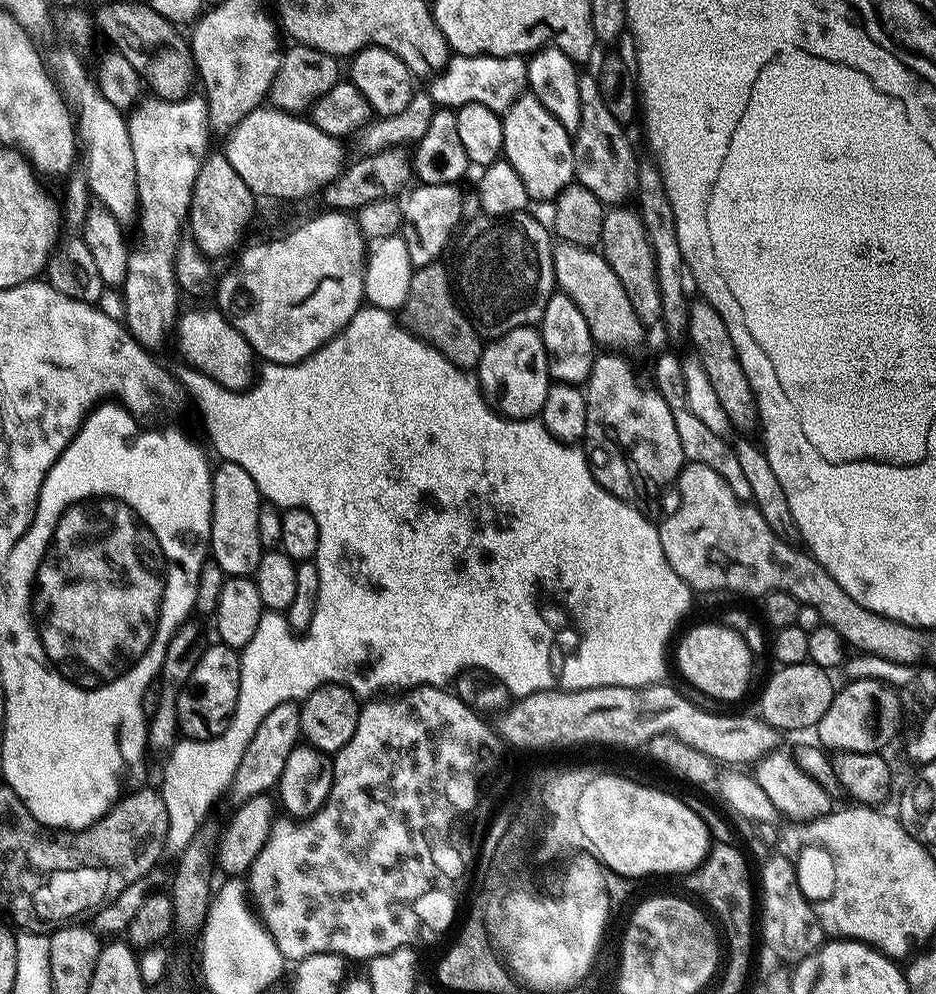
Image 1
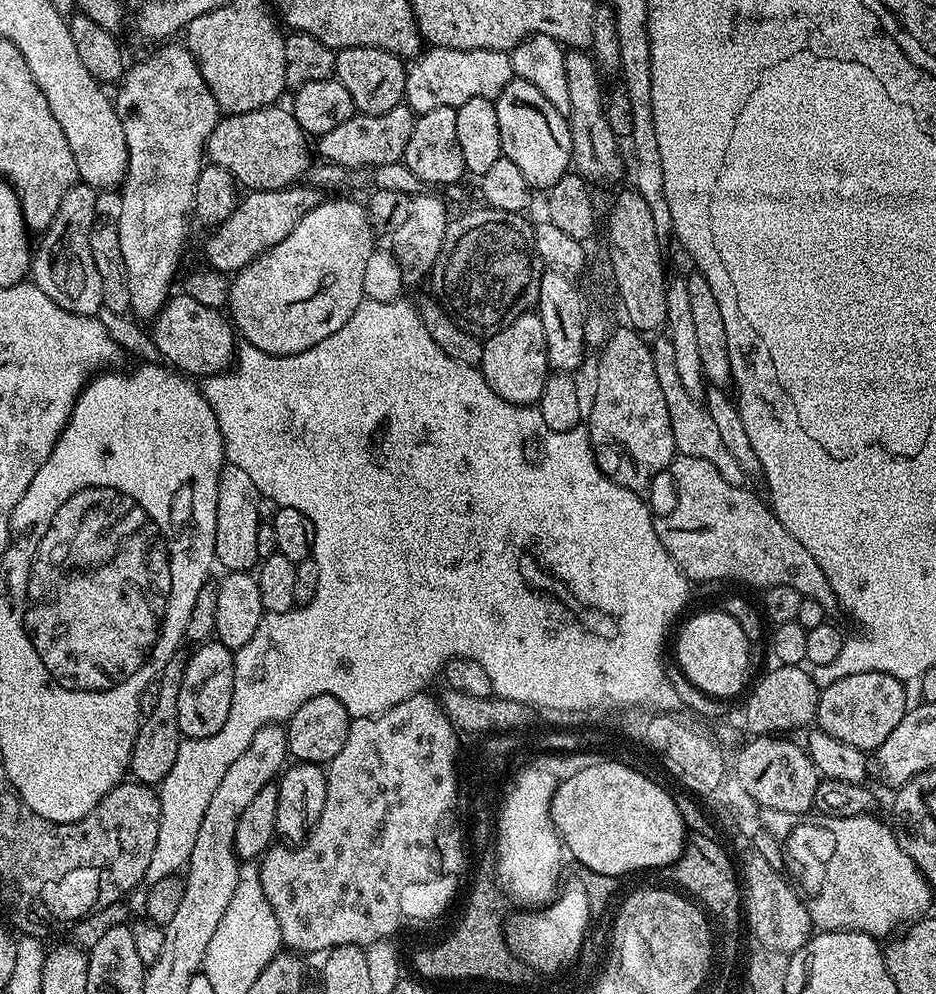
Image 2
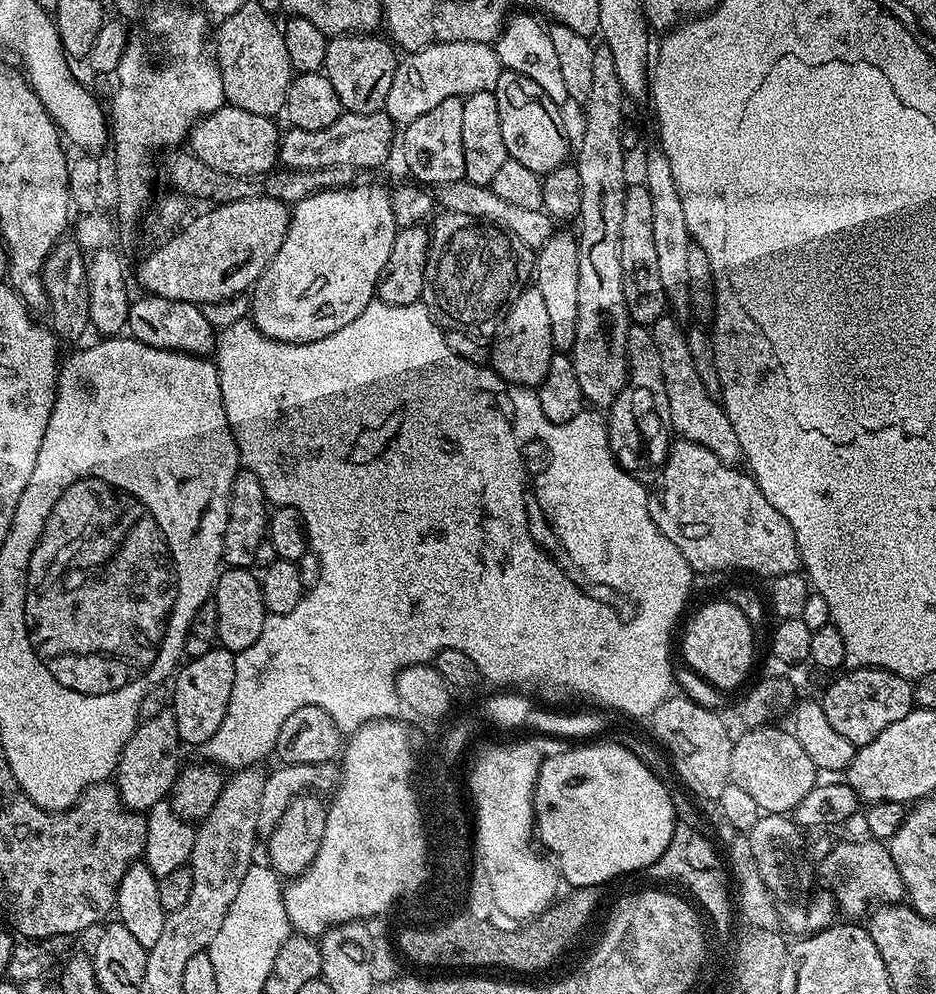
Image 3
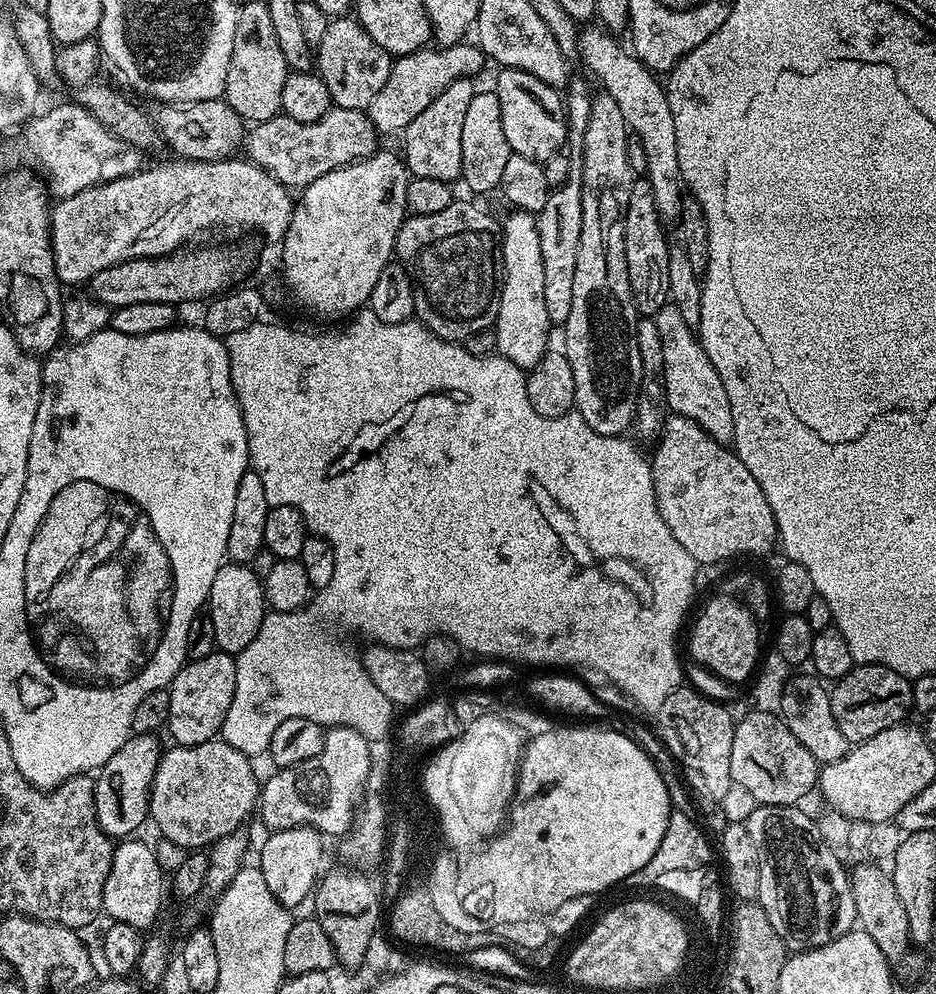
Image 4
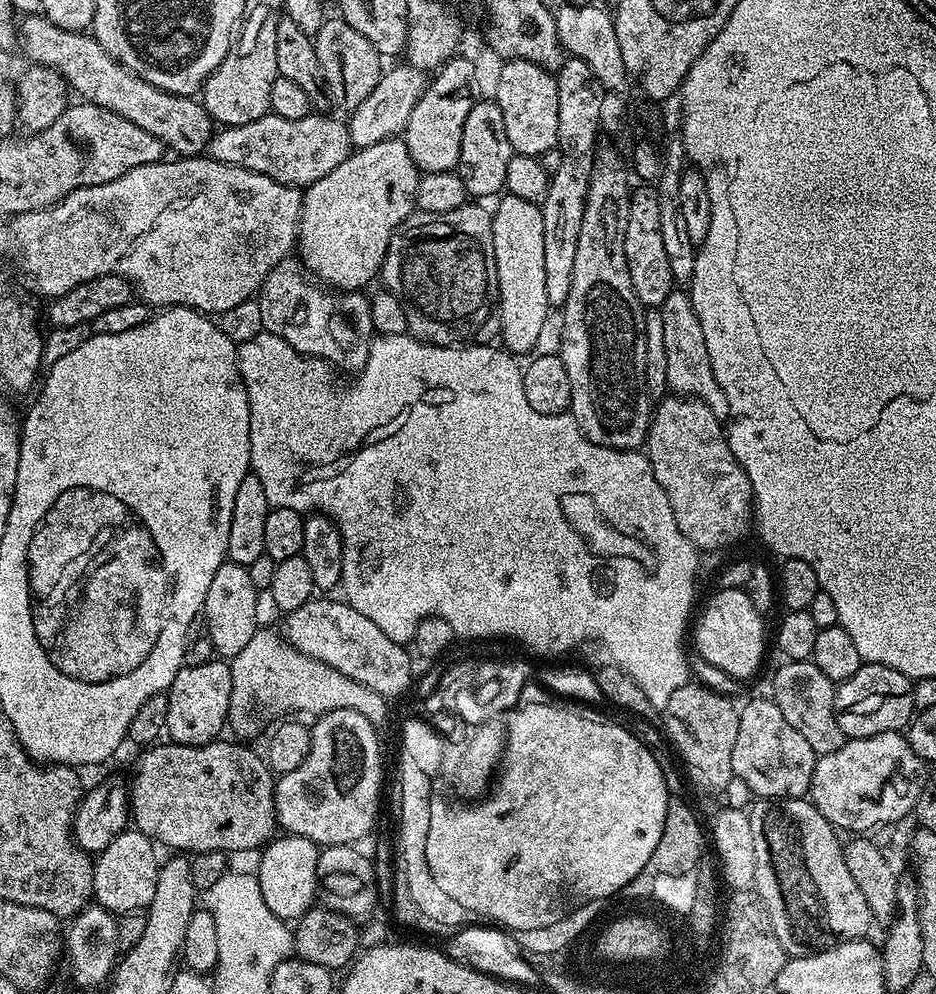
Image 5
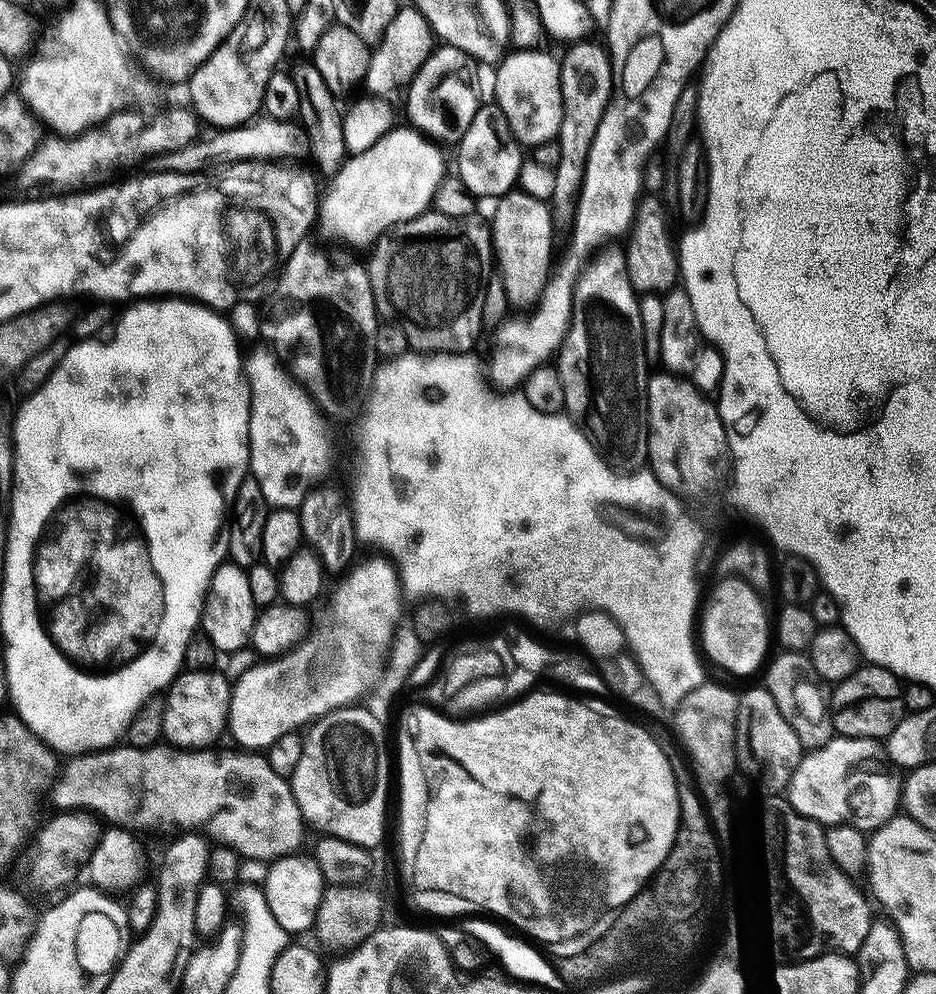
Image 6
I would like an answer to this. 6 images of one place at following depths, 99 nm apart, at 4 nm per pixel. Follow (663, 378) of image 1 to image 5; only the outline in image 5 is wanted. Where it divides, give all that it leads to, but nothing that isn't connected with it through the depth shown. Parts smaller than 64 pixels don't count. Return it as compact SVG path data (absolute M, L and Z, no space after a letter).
M674 290L659 306L662 314L662 338L666 350L666 362L662 372L668 379L673 393L691 396L701 400L710 408L710 414L721 418L728 416L728 403L722 386L718 386L718 378L712 369L710 354L706 350L706 334L702 334L702 326L698 322L698 314L692 305L691 295L684 290Z

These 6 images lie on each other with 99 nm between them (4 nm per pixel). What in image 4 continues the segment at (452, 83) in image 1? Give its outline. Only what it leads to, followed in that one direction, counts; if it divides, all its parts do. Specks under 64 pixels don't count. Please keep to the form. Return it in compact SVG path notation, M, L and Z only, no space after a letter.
M468 42L449 43L445 47L449 47L445 52L435 52L432 46L425 46L419 52L411 52L393 59L390 78L386 78L386 86L382 86L382 90L378 90L374 102L370 102L370 106L366 110L368 117L372 120L372 125L376 127L377 133L403 133L404 128L410 126L410 122L414 122L414 118L418 118L418 114L422 114L422 110L426 110L426 106L430 106L430 102L434 102L434 98L438 98L438 94L442 94L442 90L446 90L446 86L450 86L450 82L458 82L465 78L476 78L476 75L480 72L480 67L486 64L486 57L475 43L464 43Z

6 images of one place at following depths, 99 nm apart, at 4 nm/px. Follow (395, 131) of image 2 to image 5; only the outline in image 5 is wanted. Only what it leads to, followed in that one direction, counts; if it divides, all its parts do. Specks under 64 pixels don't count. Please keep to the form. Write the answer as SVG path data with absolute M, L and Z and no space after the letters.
M269 114L254 122L221 127L208 144L207 155L223 164L233 164L235 168L245 168L260 176L269 176L279 184L287 184L297 190L307 189L308 185L338 170L338 166L342 166L342 162L346 162L354 151L352 135L343 119L340 121L336 116L316 115L309 114L306 118L291 120Z

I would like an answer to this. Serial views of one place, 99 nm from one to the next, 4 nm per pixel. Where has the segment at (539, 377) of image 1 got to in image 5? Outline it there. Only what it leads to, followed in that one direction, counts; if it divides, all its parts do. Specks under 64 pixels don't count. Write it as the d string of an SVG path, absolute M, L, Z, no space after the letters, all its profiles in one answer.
M510 195L503 197L497 208L494 208L492 229L494 230L494 258L496 259L496 273L498 274L498 315L502 322L502 344L509 353L531 353L540 335L544 332L544 323L548 320L550 309L546 298L546 266L542 266L542 246L544 245L544 214L539 204L522 202L522 198Z

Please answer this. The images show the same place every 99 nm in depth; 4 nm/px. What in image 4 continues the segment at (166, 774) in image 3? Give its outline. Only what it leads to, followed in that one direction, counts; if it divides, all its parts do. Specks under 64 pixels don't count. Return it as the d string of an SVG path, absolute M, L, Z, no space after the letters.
M147 732L141 736L129 736L128 741L108 759L95 773L96 789L94 806L96 821L106 835L113 838L128 838L149 819L150 798L154 774L162 755L159 735Z

